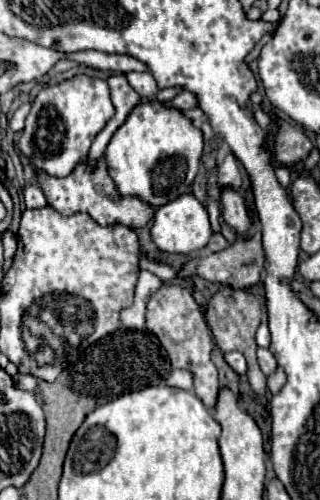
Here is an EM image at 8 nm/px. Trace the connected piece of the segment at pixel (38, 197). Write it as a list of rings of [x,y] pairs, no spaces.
[[[24,187],[24,201],[26,201],[26,209],[42,209],[48,205],[42,189],[38,187]]]

